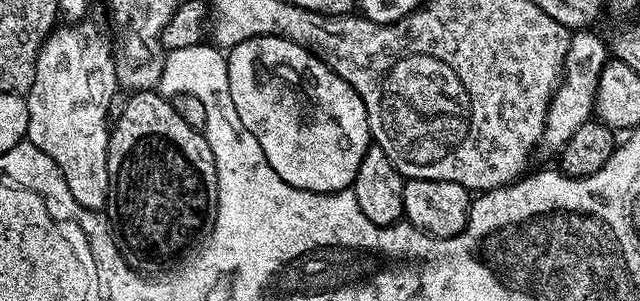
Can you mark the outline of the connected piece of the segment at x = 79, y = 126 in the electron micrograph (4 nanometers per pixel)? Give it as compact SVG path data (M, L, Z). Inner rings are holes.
M84 23L73 24L73 29L53 28L40 46L40 54L36 60L34 83L29 87L26 100L28 102L28 131L26 140L34 147L41 149L56 165L57 170L68 184L68 192L82 207L93 211L103 210L105 201L109 200L108 187L108 135L110 122L107 109L111 105L111 96L118 90L117 58L112 58L114 49L104 45L100 37L88 37L92 29Z

